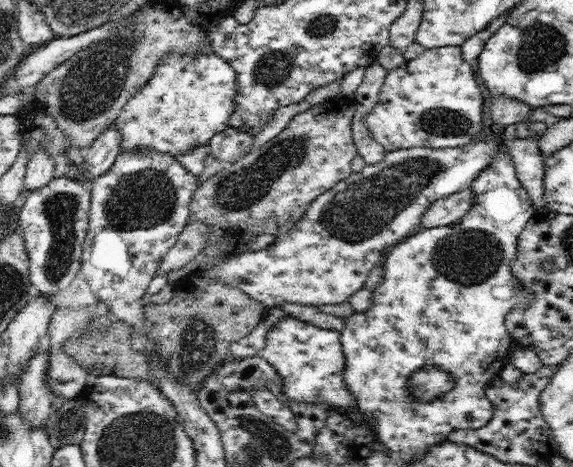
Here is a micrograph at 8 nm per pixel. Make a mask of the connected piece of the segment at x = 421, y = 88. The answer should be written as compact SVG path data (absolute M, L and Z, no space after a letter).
M460 46L425 48L422 55L387 71L378 102L364 117L364 125L373 141L387 152L466 145L475 135L482 134L483 128L484 97L476 78Z

